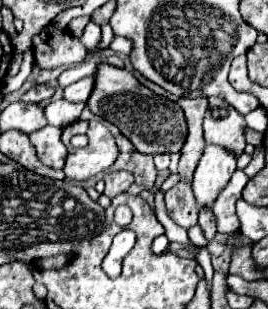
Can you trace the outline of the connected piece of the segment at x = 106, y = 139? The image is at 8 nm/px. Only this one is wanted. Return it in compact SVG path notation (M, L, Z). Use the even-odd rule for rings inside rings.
M77 120L65 126L61 140L69 150L69 156L63 168L65 180L75 180L75 182L89 180L105 172L119 154L111 132L97 120L87 120L87 122ZM75 134L87 134L89 144L85 148L73 148L69 140Z

